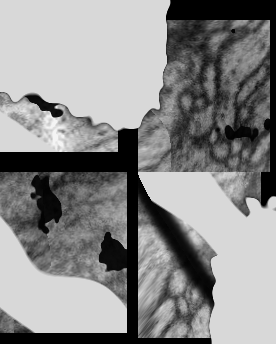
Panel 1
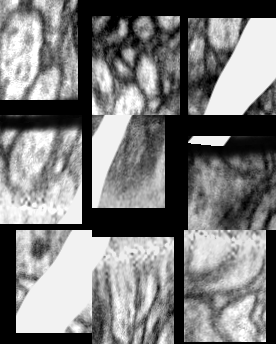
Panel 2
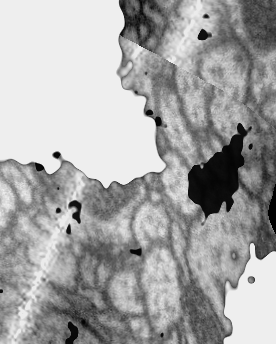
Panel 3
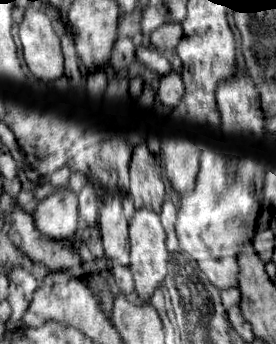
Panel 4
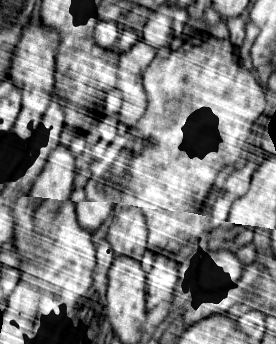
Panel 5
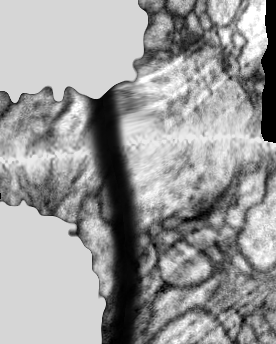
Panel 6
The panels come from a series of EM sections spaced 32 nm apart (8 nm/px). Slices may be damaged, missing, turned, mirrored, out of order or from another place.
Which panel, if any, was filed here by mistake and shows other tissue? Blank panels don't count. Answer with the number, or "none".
1

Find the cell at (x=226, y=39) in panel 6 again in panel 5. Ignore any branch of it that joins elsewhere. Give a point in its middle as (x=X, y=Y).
(x=236, y=27)

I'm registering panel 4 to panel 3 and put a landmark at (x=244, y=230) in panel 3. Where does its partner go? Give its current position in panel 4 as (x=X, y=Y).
(x=245, y=181)

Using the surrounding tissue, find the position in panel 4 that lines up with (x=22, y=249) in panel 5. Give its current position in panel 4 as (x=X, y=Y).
(x=250, y=208)

